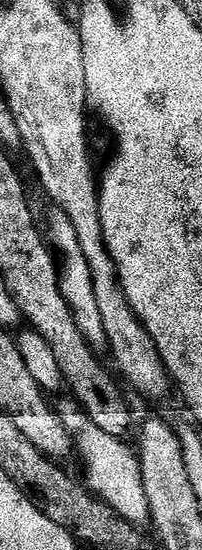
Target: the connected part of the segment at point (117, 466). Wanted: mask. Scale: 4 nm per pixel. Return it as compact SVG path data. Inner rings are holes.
M89 422L83 424L80 452L82 448L82 464L86 467L84 480L90 491L131 524L138 526L141 525L141 520L149 521L149 502L145 497L144 482L141 480L139 453L133 447L130 449L123 437L106 434L104 430L100 430L100 426Z

